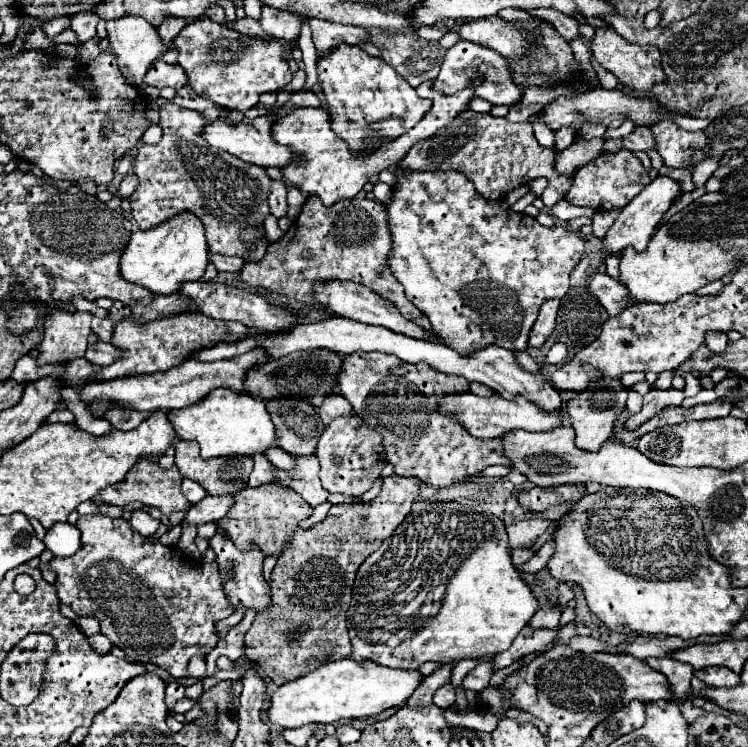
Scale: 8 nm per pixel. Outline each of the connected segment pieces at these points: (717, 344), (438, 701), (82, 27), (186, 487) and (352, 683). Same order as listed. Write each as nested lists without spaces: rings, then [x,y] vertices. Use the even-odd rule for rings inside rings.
[[[711,331],[711,333],[707,333],[707,337],[705,337],[705,345],[707,345],[711,351],[715,351],[715,353],[723,353],[723,349],[725,349],[725,345],[727,345],[727,335],[721,333],[721,331]]]
[[[447,683],[447,685],[443,685],[441,689],[437,689],[437,693],[433,695],[433,703],[435,703],[437,707],[441,707],[441,709],[451,707],[451,705],[455,703],[455,689],[453,689],[453,685]]]
[[[85,11],[85,13],[77,13],[75,17],[71,17],[71,29],[77,33],[77,41],[85,43],[87,39],[95,37],[95,27],[97,27],[99,15],[93,11]]]
[[[183,479],[183,483],[181,483],[181,493],[189,499],[189,503],[197,503],[197,501],[201,501],[207,493],[205,493],[205,489],[203,487],[199,487],[195,481],[191,481],[191,479]]]
[[[339,659],[339,661],[327,663],[327,665],[321,665],[319,669],[279,687],[271,697],[269,719],[285,729],[291,729],[291,727],[307,725],[307,723],[335,723],[339,719],[373,717],[389,707],[401,707],[411,697],[411,693],[417,689],[421,679],[423,679],[423,675],[419,669],[393,669],[393,667],[379,665],[375,661],[357,663],[355,659]]]

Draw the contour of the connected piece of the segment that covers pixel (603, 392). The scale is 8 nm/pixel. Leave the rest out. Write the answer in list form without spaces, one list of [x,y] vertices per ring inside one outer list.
[[[603,377],[603,379],[593,381],[583,391],[581,397],[567,401],[567,413],[571,417],[571,427],[577,433],[575,445],[585,451],[599,451],[599,447],[613,435],[615,415],[619,413],[619,409],[625,409],[625,399],[627,399],[627,391],[621,385],[621,381]]]

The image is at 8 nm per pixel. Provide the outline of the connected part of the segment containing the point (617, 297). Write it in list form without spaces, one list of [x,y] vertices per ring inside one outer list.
[[[595,271],[593,275],[589,275],[587,283],[591,293],[599,299],[609,315],[617,315],[619,309],[633,305],[633,301],[627,301],[627,289],[623,289],[623,285],[619,285],[619,281],[609,277],[607,273]]]

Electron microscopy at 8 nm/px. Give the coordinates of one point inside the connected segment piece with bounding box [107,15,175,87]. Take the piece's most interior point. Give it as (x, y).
(137, 44)

